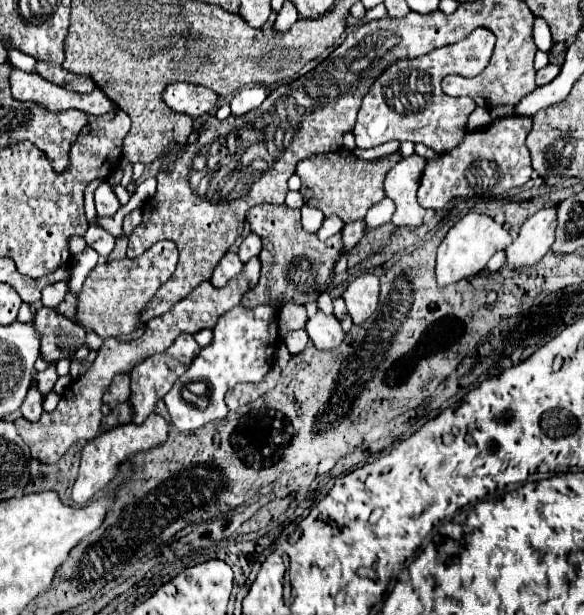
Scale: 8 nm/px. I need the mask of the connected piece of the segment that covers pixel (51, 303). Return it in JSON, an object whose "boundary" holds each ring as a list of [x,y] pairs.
{"boundary":[[[65,281],[53,283],[53,285],[49,285],[49,287],[45,287],[45,289],[43,289],[41,303],[43,303],[45,307],[55,309],[55,307],[65,299],[65,293],[67,293],[67,283],[65,283]]]}

